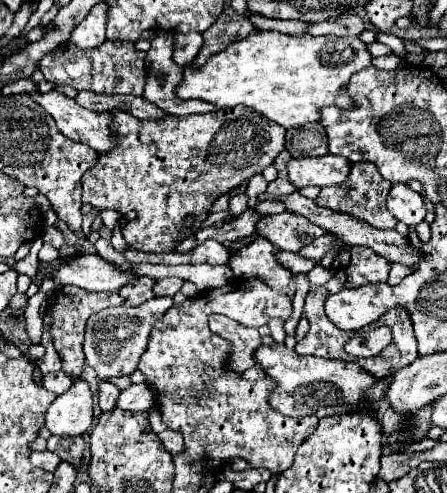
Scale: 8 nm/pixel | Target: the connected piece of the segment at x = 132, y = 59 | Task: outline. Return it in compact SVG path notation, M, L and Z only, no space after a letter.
M106 41L94 49L78 49L76 45L62 45L48 53L40 61L40 71L44 77L56 85L70 85L78 91L94 93L120 93L120 95L142 95L146 81L146 52L138 51L133 42Z

